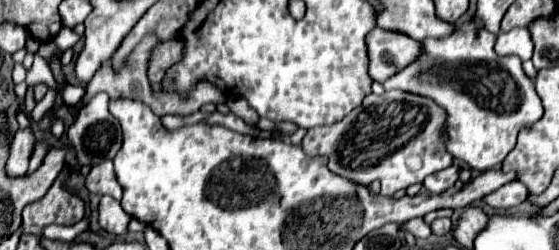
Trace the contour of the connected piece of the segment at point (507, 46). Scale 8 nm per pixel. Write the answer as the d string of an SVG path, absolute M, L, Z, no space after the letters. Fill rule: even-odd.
M514 29L508 33L500 33L498 39L500 55L518 55L522 61L528 61L532 57L534 43L530 39L530 33L526 29Z

